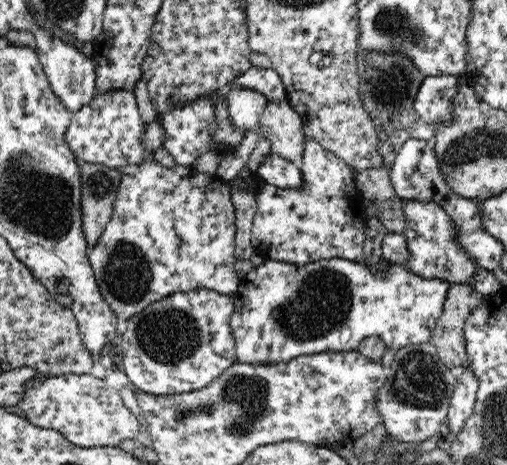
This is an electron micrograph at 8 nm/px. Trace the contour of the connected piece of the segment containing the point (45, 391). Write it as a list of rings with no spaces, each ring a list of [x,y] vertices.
[[[91,374],[41,376],[39,381],[29,385],[18,406],[27,421],[43,429],[58,431],[78,447],[116,447],[123,440],[135,440],[139,433],[139,422],[123,404],[120,391]]]

